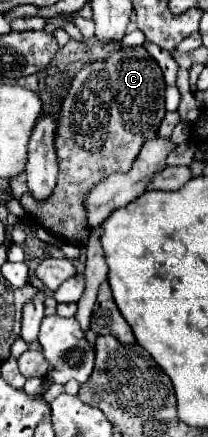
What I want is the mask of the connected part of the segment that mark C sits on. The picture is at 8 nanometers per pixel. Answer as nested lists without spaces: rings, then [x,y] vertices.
[[[124,46],[110,52],[104,60],[84,64],[70,84],[54,132],[60,166],[56,188],[46,200],[36,200],[26,192],[20,198],[26,216],[70,244],[86,244],[90,228],[84,220],[84,196],[88,188],[114,172],[128,172],[146,138],[158,136],[160,122],[166,114],[164,90],[162,70],[154,58],[150,62],[144,46]]]

